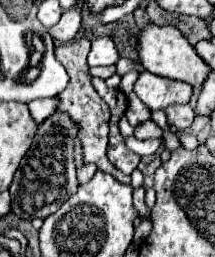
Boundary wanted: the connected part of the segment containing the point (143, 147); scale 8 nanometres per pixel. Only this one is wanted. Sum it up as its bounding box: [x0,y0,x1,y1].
[125,135,161,157]

